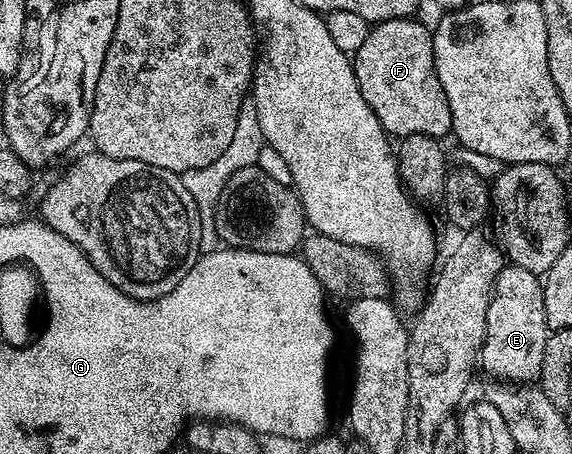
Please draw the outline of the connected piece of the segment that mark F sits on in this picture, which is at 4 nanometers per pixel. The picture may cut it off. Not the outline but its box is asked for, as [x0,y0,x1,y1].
[352,18,452,138]

